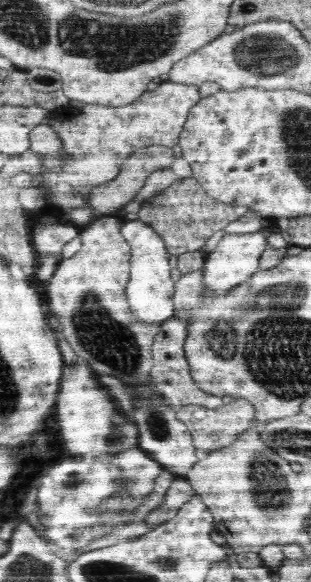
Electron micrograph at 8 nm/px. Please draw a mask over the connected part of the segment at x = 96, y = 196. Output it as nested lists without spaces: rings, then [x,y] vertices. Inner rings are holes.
[[[162,144],[141,148],[135,153],[132,153],[128,159],[125,159],[122,163],[119,175],[117,175],[113,181],[97,185],[93,188],[93,191],[90,193],[90,205],[92,206],[92,210],[98,216],[109,216],[109,214],[113,214],[119,209],[121,210],[129,201],[135,199],[135,196],[141,191],[147,177],[149,177],[151,173],[159,169],[169,168],[175,161],[175,158],[172,148],[165,147]]]

